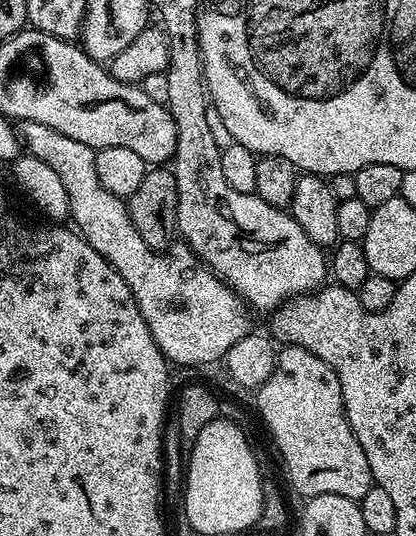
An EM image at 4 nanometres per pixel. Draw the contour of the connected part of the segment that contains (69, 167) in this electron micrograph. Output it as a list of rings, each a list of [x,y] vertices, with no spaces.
[[[36,122],[22,123],[21,142],[30,157],[45,160],[45,164],[49,164],[49,168],[53,168],[53,172],[61,176],[61,184],[65,184],[65,196],[69,196],[69,218],[70,221],[75,221],[74,229],[119,273],[121,280],[129,284],[129,292],[133,292],[133,300],[157,348],[161,348],[168,363],[202,368],[206,362],[226,359],[229,348],[233,348],[237,340],[252,333],[252,315],[243,299],[231,287],[226,286],[190,248],[175,244],[166,252],[160,252],[151,249],[149,244],[145,244],[145,240],[141,240],[141,232],[137,232],[133,224],[128,203],[113,196],[113,192],[109,192],[109,188],[105,188],[101,180],[97,180],[95,151],[90,146],[81,144],[78,140],[69,140],[69,136],[61,136],[61,132],[53,132],[53,128],[45,128],[45,124]]]

